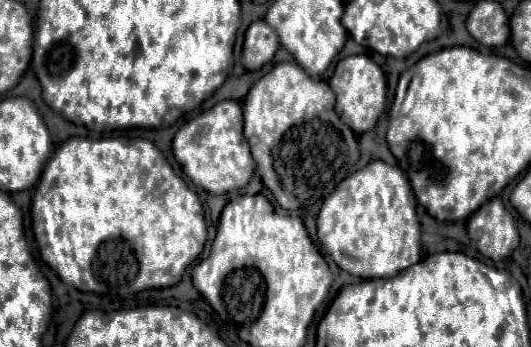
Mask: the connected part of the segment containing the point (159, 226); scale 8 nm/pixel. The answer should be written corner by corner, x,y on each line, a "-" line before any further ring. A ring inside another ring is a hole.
72,137
58,145
52,158
48,161
32,197
32,231
40,249
40,257
44,263
48,263
64,283
76,287
84,293
100,293
100,295
128,295
136,294
146,289
160,289
176,285
186,267
196,261
204,249
206,243
206,221
204,211
198,195
186,187
186,183
174,172
165,156
149,140
144,138
100,138

